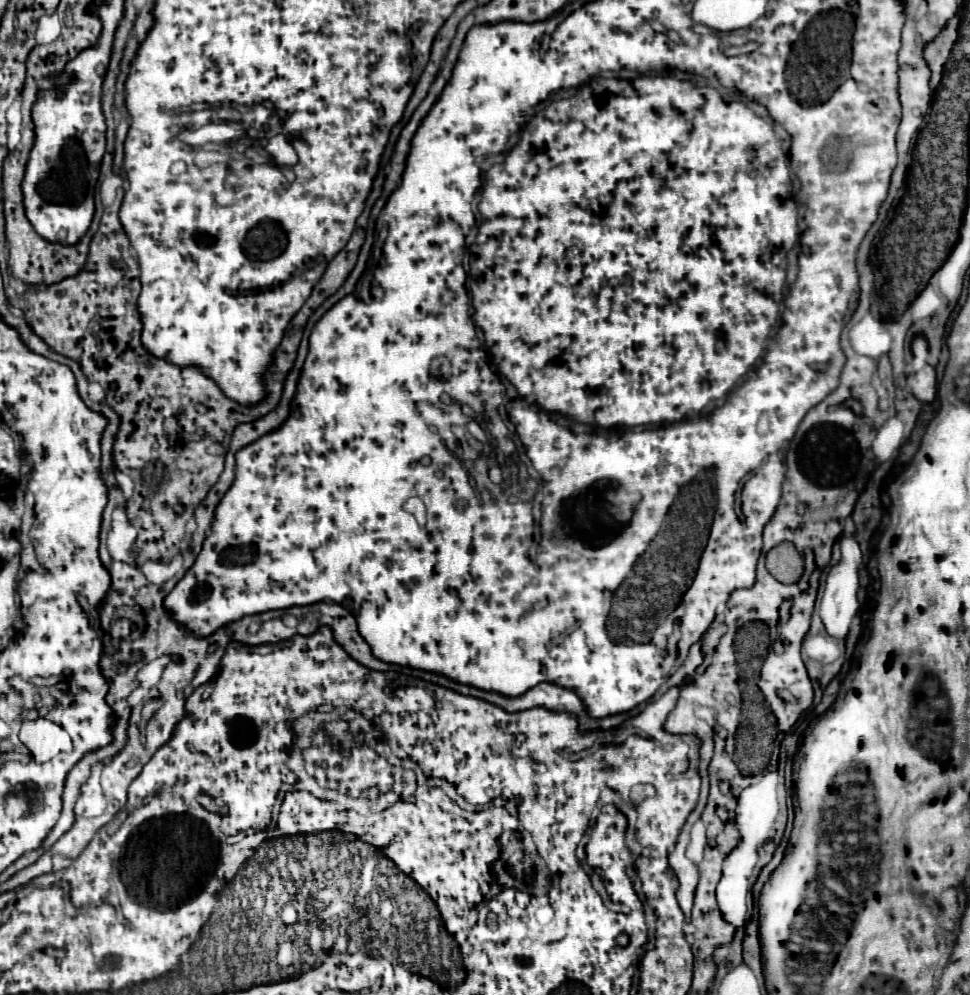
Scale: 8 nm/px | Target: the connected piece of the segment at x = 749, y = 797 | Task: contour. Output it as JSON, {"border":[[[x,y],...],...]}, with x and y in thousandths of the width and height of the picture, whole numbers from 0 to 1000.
{"border":[[[792,776],[792,778],[788,778],[788,782],[781,788],[767,792],[765,798],[761,800],[761,812],[759,812],[759,826],[757,828],[763,836],[763,842],[761,842],[757,854],[746,862],[744,882],[742,882],[740,892],[738,892],[738,905],[740,905],[740,913],[744,917],[744,923],[751,929],[755,929],[759,935],[769,929],[769,903],[775,894],[773,882],[775,882],[775,876],[777,876],[779,866],[781,866],[781,854],[792,844],[796,844],[798,826],[804,818],[800,788],[802,788],[800,776]]]}

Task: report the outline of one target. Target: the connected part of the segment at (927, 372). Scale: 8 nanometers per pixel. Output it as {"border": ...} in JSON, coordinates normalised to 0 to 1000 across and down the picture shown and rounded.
{"border":[[[955,366],[948,374],[944,374],[938,380],[938,392],[948,404],[961,404],[965,400],[965,392],[967,392],[967,382],[965,382],[963,370]]]}

